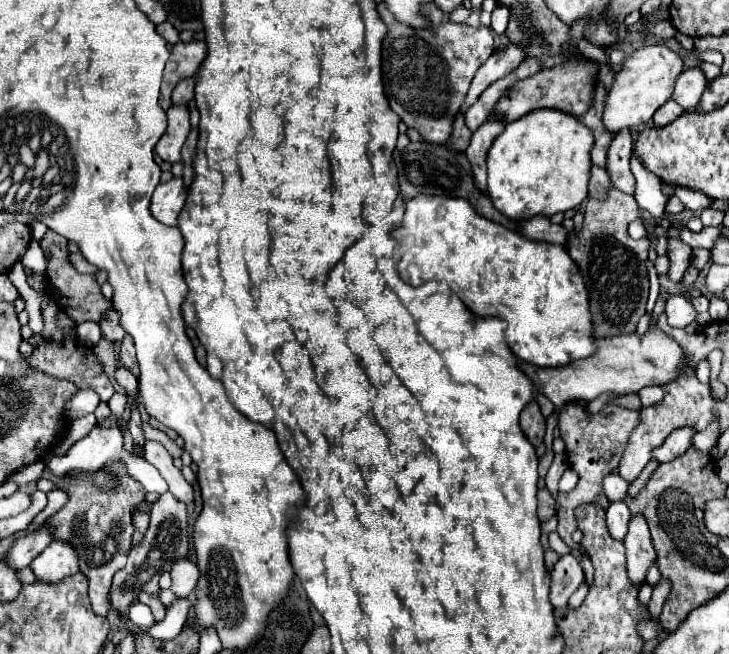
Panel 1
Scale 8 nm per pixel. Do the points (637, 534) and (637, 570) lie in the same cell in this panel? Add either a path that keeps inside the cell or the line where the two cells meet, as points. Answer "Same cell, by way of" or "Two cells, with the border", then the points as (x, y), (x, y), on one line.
Same cell, by way of (634, 562)

